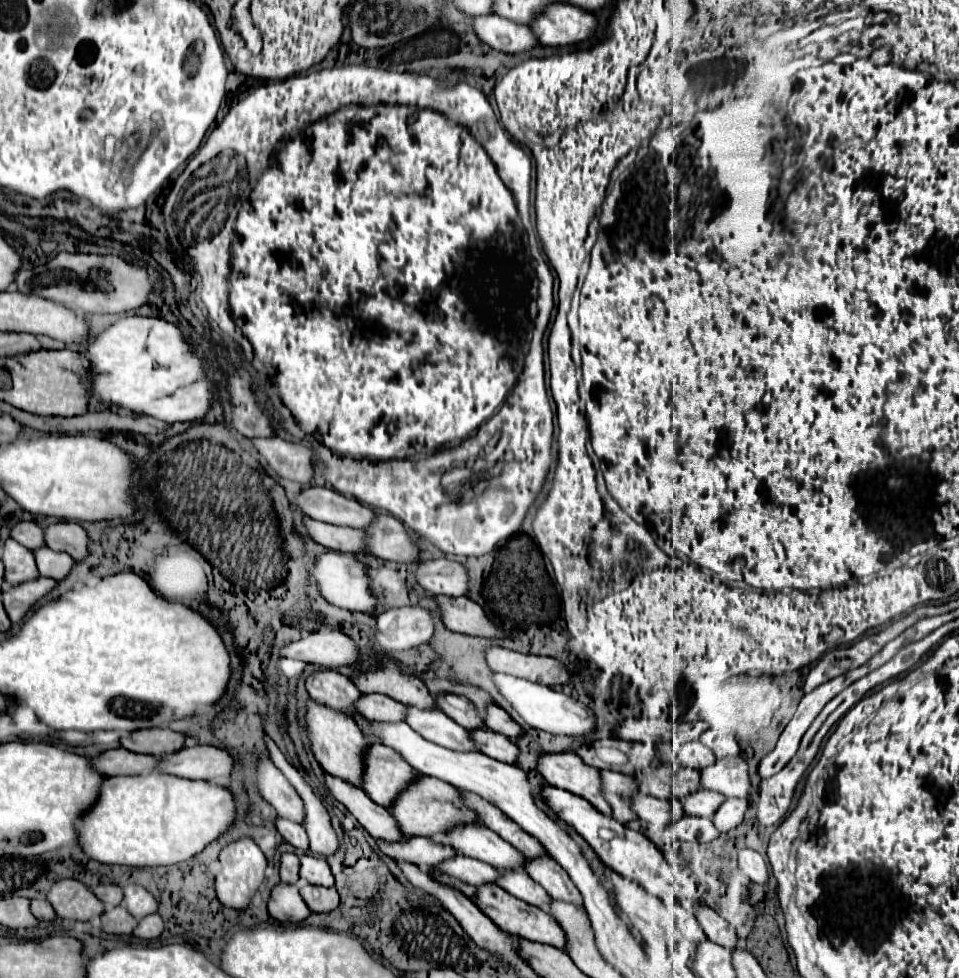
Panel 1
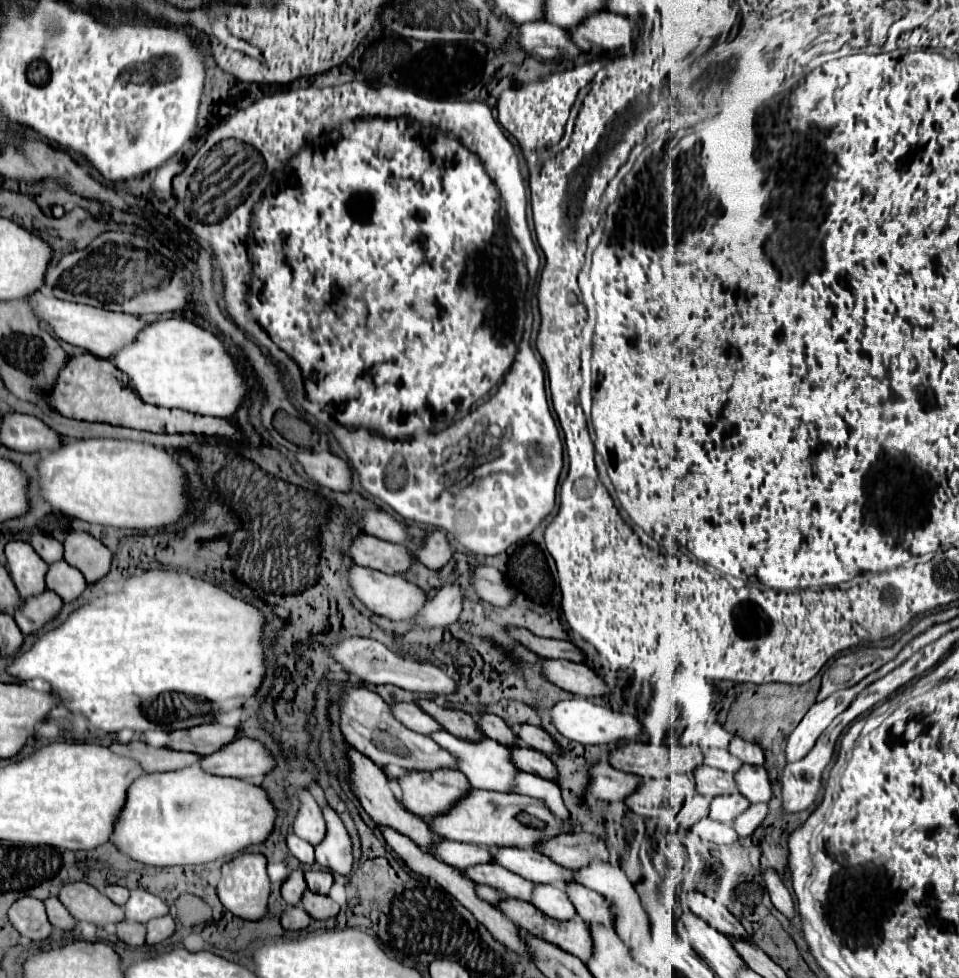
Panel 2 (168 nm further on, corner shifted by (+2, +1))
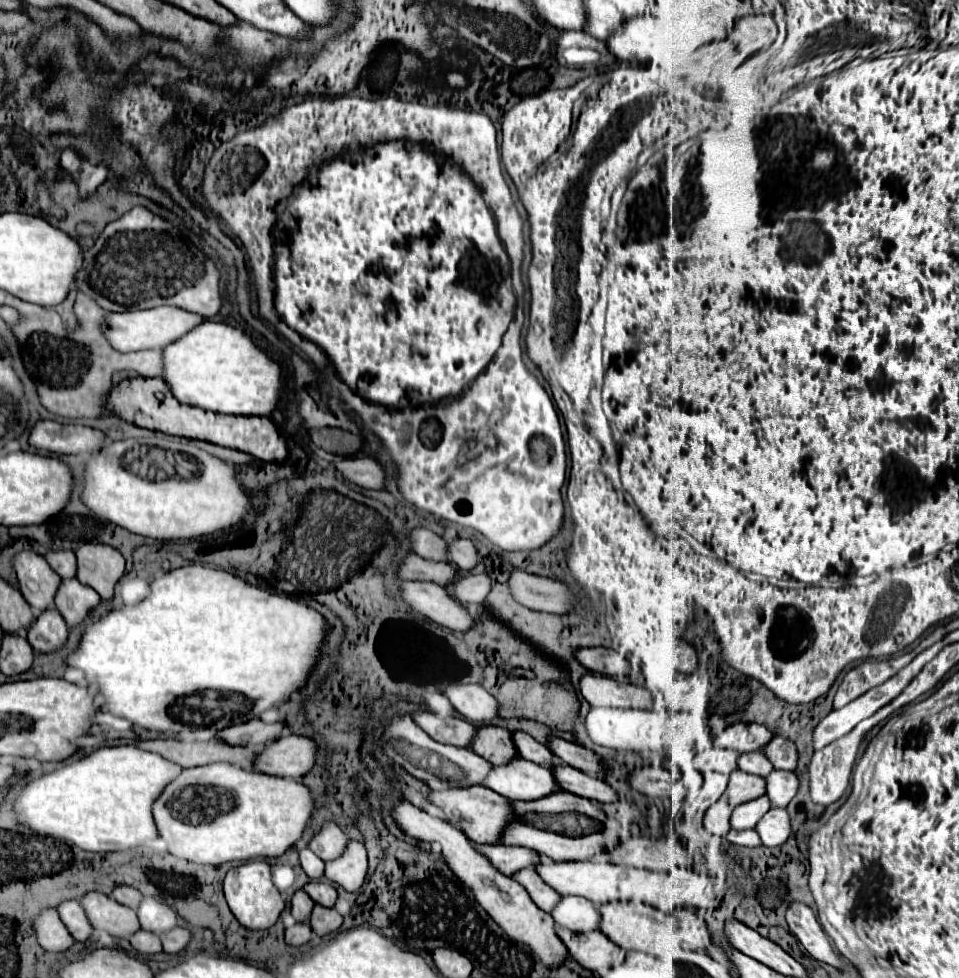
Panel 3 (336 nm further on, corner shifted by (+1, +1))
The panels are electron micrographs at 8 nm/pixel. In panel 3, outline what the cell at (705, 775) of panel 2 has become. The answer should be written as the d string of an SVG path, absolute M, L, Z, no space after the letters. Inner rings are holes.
M730 773L730 787L726 793L726 799L732 807L738 807L746 801L758 799L766 793L766 779L758 777L758 775L750 775L750 773Z

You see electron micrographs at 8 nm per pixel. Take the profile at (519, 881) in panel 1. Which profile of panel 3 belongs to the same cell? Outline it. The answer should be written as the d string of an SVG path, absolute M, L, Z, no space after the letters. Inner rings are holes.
M562 897L552 913L554 921L574 933L598 929L598 907L584 897Z

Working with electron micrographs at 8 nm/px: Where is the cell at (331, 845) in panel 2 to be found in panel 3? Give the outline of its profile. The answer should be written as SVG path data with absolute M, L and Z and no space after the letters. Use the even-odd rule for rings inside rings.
M350 841L346 853L340 859L326 863L326 879L338 883L346 891L354 893L362 887L368 871L368 857L366 849L358 841Z

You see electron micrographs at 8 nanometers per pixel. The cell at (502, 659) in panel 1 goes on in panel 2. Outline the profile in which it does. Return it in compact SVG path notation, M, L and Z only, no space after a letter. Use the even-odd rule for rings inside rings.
M541 659L543 677L579 697L595 697L607 693L607 685L583 663L573 663L567 659Z

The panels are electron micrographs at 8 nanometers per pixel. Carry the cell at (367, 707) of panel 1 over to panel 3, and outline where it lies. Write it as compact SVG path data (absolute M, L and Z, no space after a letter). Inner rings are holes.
M418 711L414 715L414 721L438 743L454 745L454 747L470 747L478 727L468 723L466 719L452 717L452 719L440 719L428 711Z

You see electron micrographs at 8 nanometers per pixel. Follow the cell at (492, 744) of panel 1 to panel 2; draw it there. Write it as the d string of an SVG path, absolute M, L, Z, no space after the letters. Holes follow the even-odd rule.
M509 747L509 751L511 751L511 761L513 765L517 765L517 769L551 781L557 779L557 771L545 753L533 751L529 747Z

